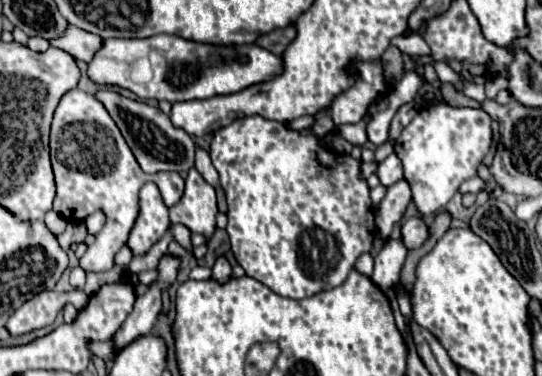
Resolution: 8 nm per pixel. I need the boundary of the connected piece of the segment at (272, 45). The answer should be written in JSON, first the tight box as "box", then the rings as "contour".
{"box":[256,27,296,55],"contour":[[[286,27],[286,29],[276,29],[272,33],[262,35],[256,43],[276,55],[282,55],[284,49],[294,41],[294,37],[296,37],[296,27]]]}

